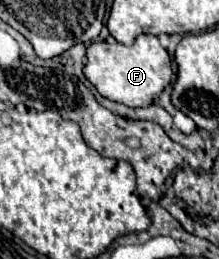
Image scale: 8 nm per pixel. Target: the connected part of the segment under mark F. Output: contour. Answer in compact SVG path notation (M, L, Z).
M138 35L134 45L122 45L118 41L92 43L86 49L88 63L84 67L86 79L96 87L96 91L116 103L128 107L148 107L170 83L172 83L172 65L168 51L160 45L156 35Z

